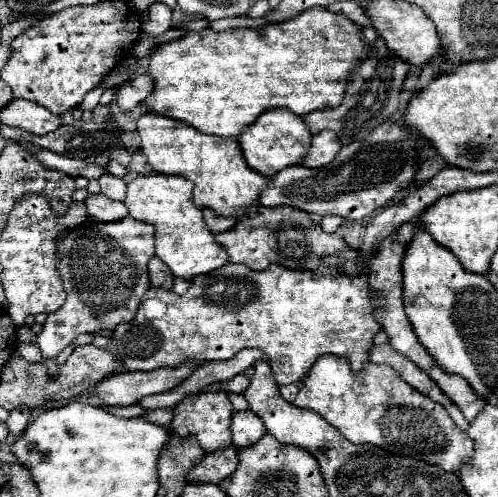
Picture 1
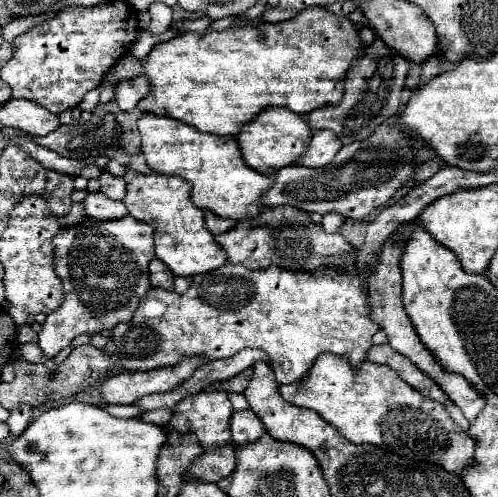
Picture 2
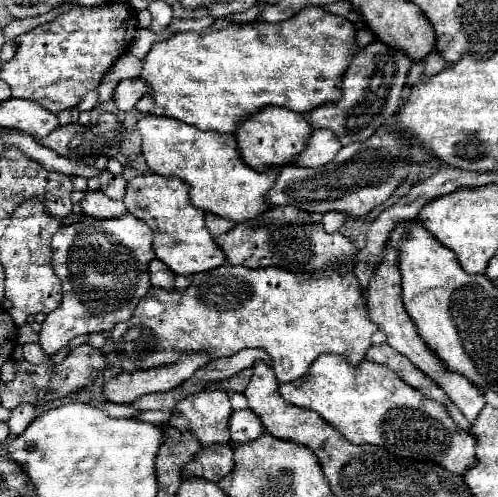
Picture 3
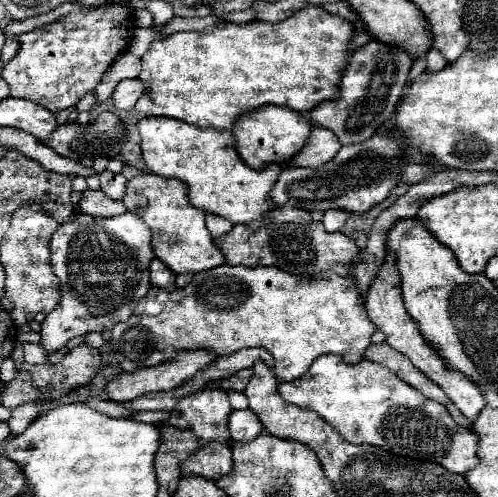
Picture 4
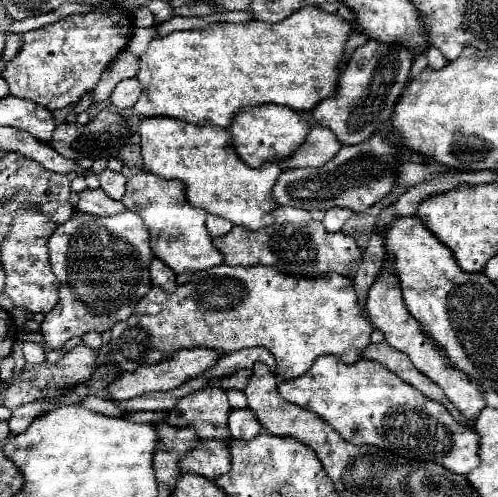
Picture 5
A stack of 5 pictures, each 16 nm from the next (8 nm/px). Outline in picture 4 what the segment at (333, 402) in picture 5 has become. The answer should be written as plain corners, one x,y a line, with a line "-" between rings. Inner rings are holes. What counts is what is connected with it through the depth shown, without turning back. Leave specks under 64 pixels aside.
320,356
304,376
290,382
282,382
278,386
278,392
286,402
320,414
352,444
372,444
412,460
432,460
456,474
466,474
480,462
476,454
478,436
470,428
462,428
460,424
456,424
442,404
424,398
422,392
416,392
416,388
404,384
394,372
390,372
378,362
360,360
358,364
350,366
344,360
340,360
340,356

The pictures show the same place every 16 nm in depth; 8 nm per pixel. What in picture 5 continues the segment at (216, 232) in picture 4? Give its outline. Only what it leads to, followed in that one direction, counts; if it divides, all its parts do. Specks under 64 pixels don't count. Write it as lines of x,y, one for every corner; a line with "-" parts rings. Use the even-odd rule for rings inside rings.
208,214
208,218
206,218
206,228
208,228
212,238
228,234
232,230
232,226
234,226
232,222
228,222
228,220
220,218
220,216
214,216
214,214

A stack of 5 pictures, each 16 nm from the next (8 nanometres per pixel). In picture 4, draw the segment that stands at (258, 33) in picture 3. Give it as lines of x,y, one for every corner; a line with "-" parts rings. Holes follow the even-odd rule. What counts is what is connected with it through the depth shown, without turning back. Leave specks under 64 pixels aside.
320,6
302,8
288,20
276,24
260,24
254,20
246,24
214,24
202,32
174,32
162,40
154,40
142,56
138,80
144,86
144,94
134,110
140,116
170,116
200,128
212,126
220,130
230,130
238,114
264,104
308,112
316,104
336,98
340,74
348,64
346,44
352,32
354,26
348,20
324,12

